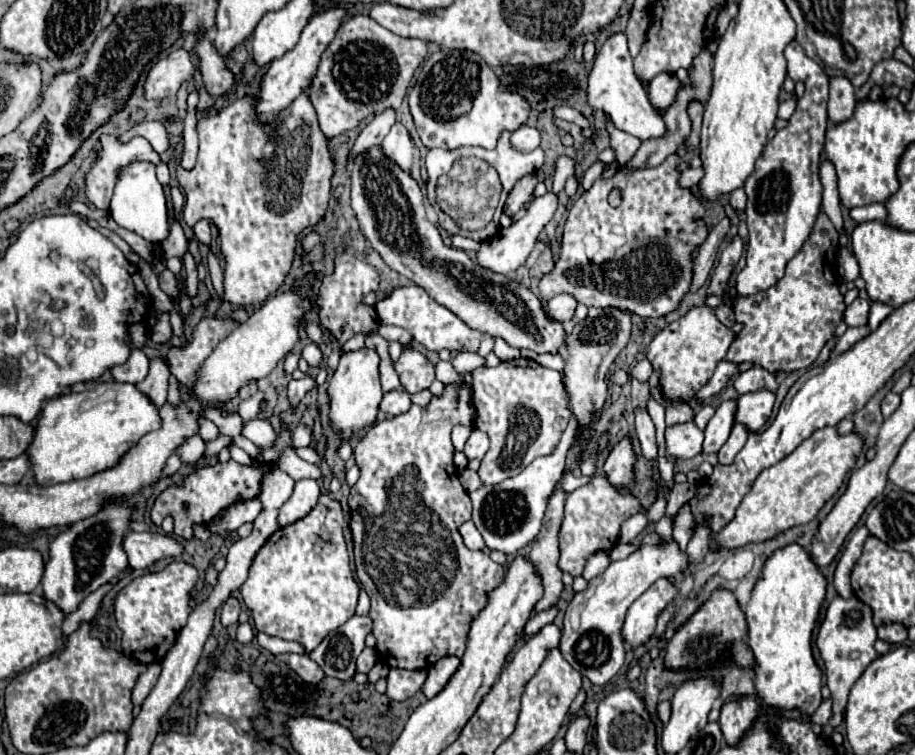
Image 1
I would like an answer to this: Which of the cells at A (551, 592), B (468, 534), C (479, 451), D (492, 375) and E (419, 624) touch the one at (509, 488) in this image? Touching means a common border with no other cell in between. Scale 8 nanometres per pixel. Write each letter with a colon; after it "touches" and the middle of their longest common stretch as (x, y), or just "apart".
A: touches (543, 516)
B: touches (478, 531)
C: apart
D: touches (533, 459)
E: touches (471, 505)

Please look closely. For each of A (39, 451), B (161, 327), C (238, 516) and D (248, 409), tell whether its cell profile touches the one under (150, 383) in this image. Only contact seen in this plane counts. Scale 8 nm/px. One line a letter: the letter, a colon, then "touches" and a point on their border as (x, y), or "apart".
A: touches (146, 397)
B: apart
C: apart
D: apart

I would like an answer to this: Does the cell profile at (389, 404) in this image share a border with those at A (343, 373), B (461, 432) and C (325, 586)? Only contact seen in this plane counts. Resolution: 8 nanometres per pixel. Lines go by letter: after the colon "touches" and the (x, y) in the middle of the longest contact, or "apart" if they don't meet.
A: touches (379, 403)
B: apart
C: apart

